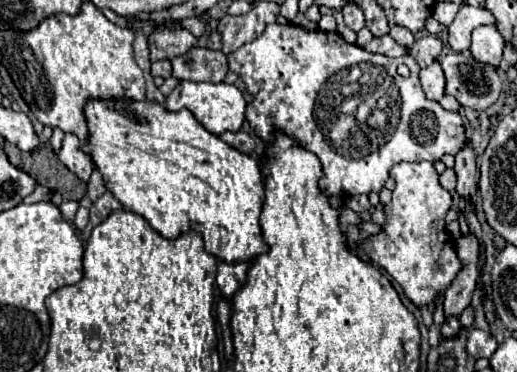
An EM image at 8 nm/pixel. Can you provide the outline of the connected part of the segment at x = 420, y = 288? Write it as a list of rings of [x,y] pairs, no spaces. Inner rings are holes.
[[[400,162],[390,174],[396,180],[396,188],[392,192],[392,202],[384,206],[388,214],[388,222],[384,224],[386,234],[370,236],[362,248],[404,288],[404,294],[416,306],[426,304],[432,310],[434,296],[444,292],[462,268],[456,256],[454,238],[446,234],[444,228],[444,214],[450,210],[452,198],[448,190],[440,186],[432,162]],[[440,230],[442,234],[436,234]]]

